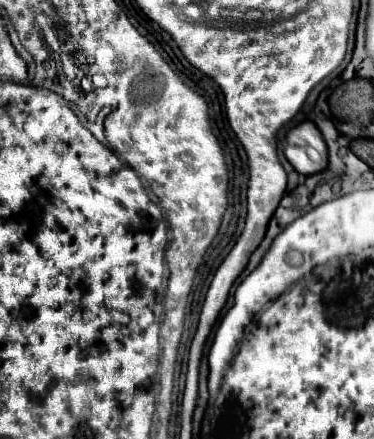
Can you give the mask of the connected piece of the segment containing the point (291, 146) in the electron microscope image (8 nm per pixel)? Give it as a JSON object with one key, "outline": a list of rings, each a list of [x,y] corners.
{"outline":[[[306,120],[286,134],[286,160],[296,172],[310,176],[328,166],[328,148],[314,122]]]}

